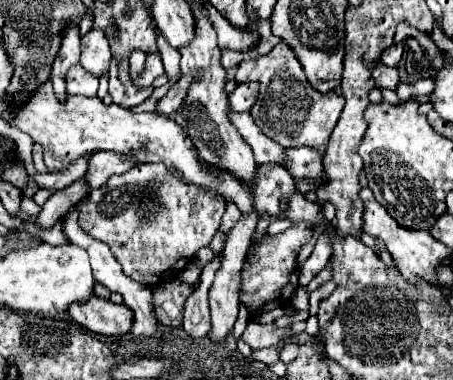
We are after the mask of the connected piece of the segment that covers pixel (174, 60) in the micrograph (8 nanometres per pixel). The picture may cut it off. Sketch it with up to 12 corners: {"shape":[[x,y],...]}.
{"shape":[[156,28],[156,46],[170,80],[180,74],[180,52]]}

